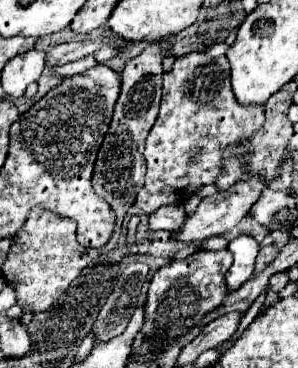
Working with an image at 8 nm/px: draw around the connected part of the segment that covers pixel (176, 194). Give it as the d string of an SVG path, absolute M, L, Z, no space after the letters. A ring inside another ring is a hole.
M192 52L176 58L172 70L164 74L160 114L146 138L144 150L148 164L146 182L134 204L144 214L152 214L160 206L184 204L202 186L216 184L222 174L224 150L254 136L262 124L264 108L240 104L232 94L226 56L212 58L204 52Z

